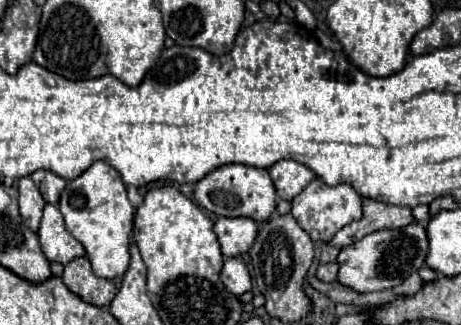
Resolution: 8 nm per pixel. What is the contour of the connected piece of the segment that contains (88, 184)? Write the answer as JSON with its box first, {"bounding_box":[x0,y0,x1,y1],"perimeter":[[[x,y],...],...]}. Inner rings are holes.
{"bounding_box":[58,160,134,278],"perimeter":[[[98,160],[78,178],[68,180],[66,188],[60,194],[58,208],[64,216],[68,232],[78,238],[92,262],[92,270],[100,278],[124,276],[130,264],[130,232],[134,224],[134,208],[126,196],[126,186],[116,168],[108,162]]]}

